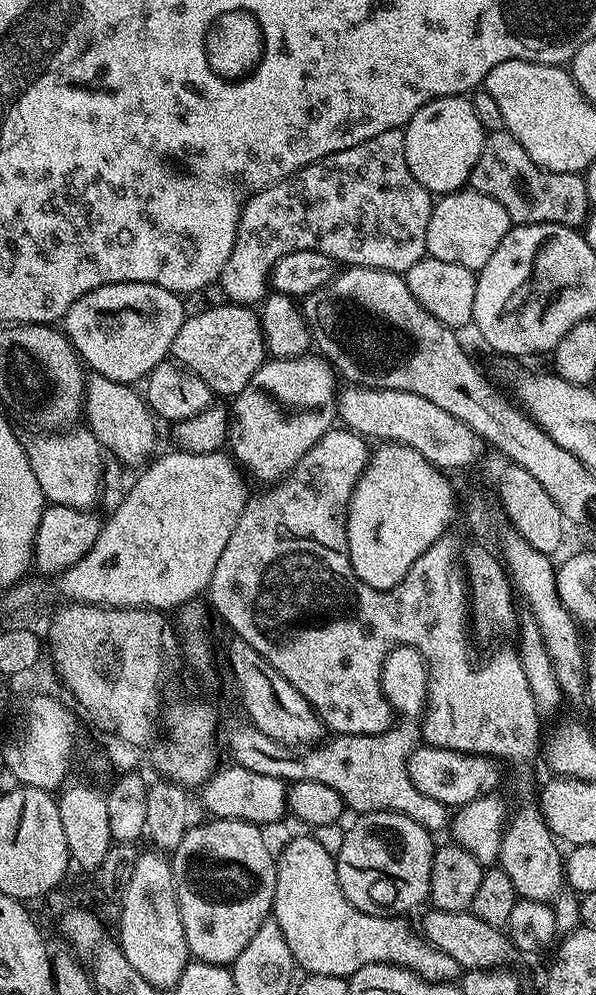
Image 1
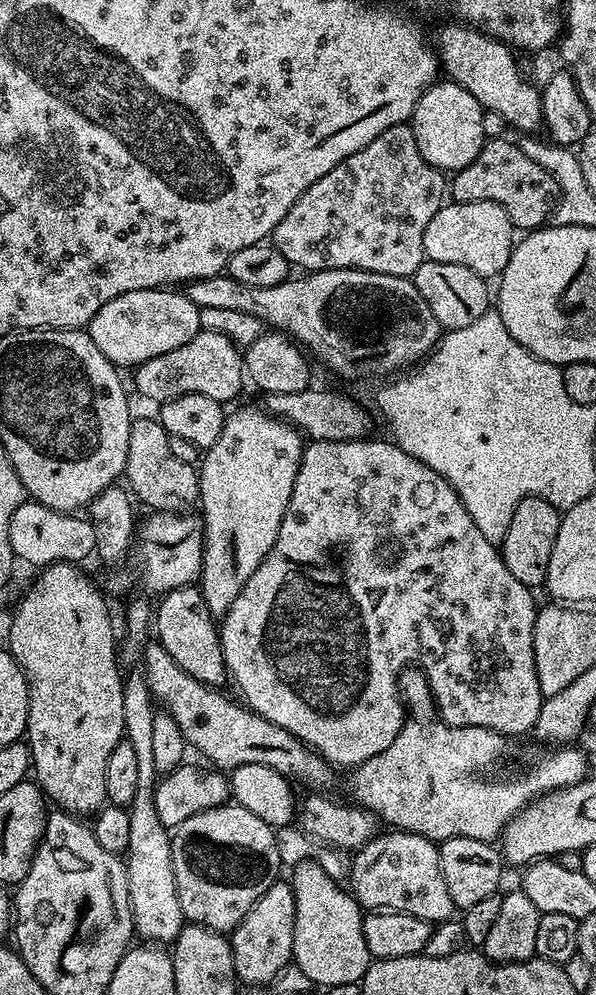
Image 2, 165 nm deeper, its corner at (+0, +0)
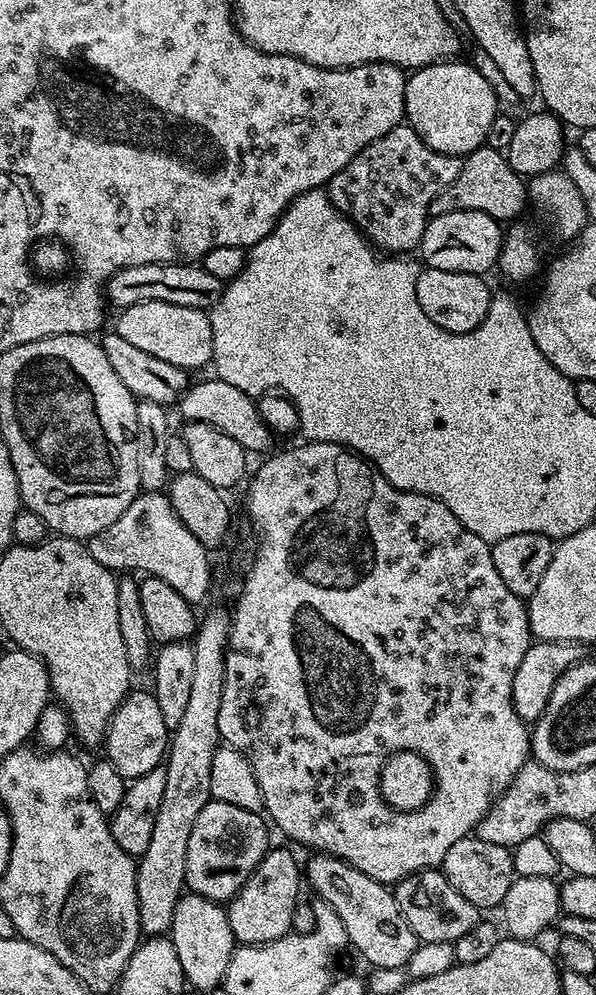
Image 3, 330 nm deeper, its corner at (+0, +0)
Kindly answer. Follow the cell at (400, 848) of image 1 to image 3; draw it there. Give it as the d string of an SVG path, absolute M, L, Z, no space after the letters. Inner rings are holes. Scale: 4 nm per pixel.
M427 868L424 872L415 872L402 878L394 886L394 895L406 922L410 922L410 930L414 930L420 944L453 945L458 938L462 938L462 934L474 930L474 926L479 924L482 919L481 909L475 908L470 902L466 902L466 898L462 898L462 894L458 894L458 890L454 890L454 886L450 886L450 882L445 878L443 871L434 868Z

